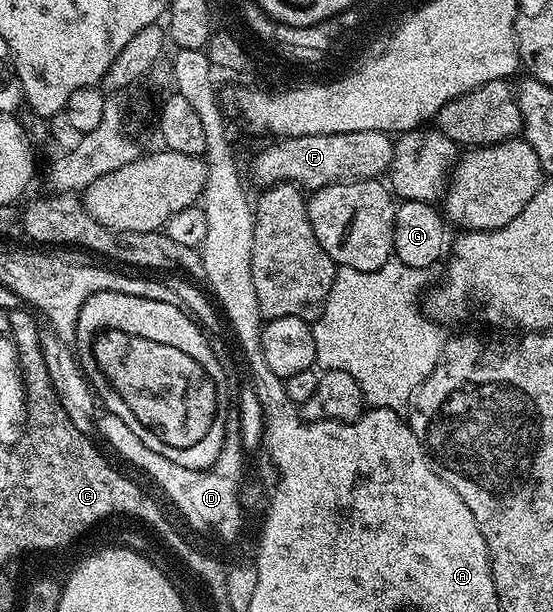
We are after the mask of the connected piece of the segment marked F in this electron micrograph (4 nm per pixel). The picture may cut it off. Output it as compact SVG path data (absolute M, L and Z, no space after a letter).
M351 131L321 135L299 135L274 140L253 161L253 181L260 187L292 183L302 190L322 189L336 181L377 179L393 162L394 138L388 133Z

